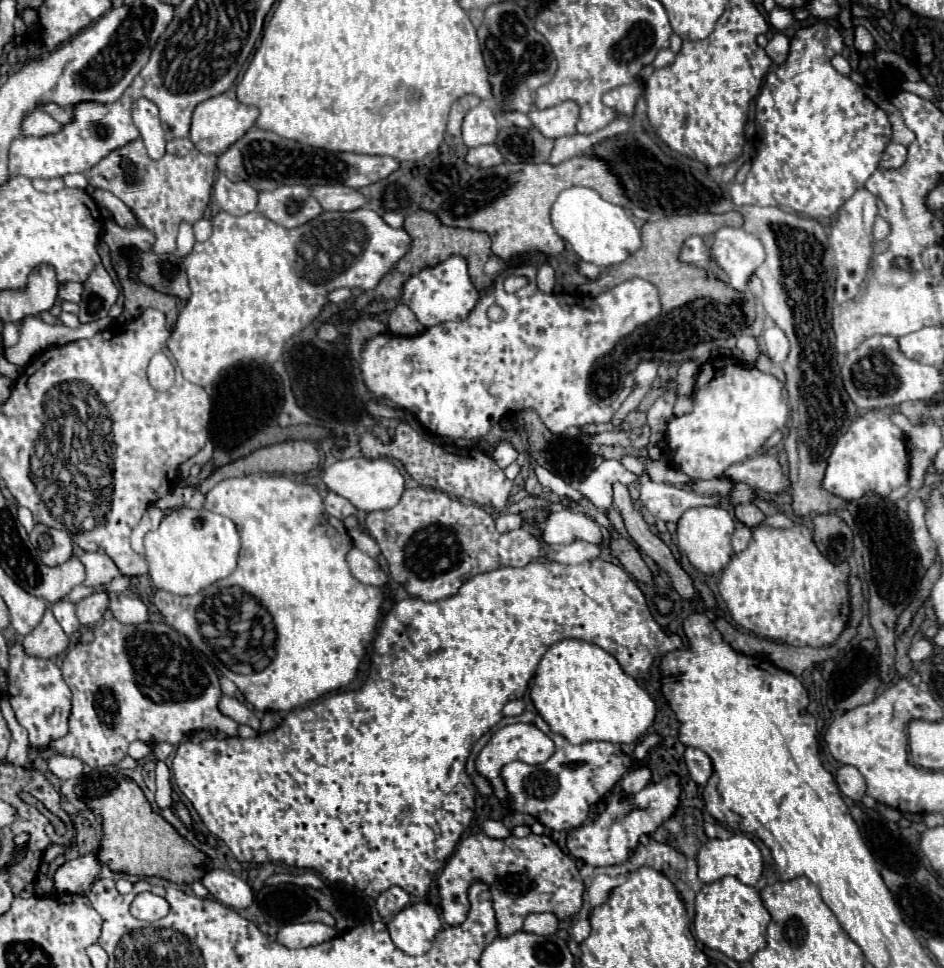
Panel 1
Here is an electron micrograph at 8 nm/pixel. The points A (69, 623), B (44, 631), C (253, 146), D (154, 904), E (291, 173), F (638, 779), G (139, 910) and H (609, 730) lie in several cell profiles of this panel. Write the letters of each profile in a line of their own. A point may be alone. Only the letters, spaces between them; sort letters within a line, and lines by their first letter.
A
B
C E
D G
F
H

